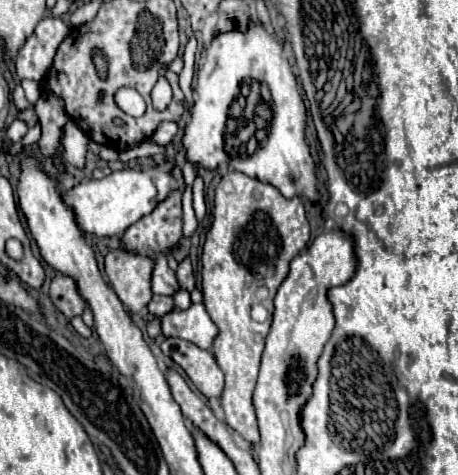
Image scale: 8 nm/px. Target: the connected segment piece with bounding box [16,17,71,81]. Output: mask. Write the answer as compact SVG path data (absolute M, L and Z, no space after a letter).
M44 17L16 55L16 75L42 81L46 77L46 71L50 69L58 45L70 33L70 27L62 23L62 19Z

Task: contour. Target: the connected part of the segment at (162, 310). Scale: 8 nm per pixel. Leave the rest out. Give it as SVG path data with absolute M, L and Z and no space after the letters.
M154 295L154 297L152 297L152 301L148 303L148 311L150 311L152 315L158 315L158 317L162 317L162 315L170 313L172 309L174 309L174 305L172 305L172 297Z

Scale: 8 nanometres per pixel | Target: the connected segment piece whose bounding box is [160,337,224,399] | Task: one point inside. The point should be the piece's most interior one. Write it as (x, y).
(201, 367)

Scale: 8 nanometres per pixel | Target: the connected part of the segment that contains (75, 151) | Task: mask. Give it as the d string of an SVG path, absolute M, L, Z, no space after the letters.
M66 123L66 143L64 143L64 157L74 167L84 167L84 155L88 149L88 135L74 123Z

